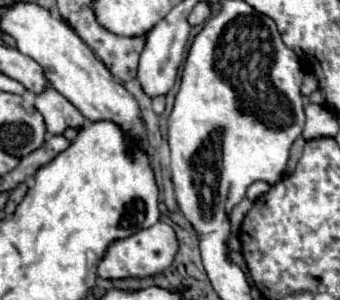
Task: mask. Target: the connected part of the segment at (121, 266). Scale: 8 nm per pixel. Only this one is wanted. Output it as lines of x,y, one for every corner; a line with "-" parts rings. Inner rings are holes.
162,221
148,229
140,229
138,233
126,237
126,239
116,239
114,243
108,245
100,265
98,265
98,275
106,279
122,279
122,277
146,277
146,275
156,275
162,273
174,259
178,251
176,235
174,229

